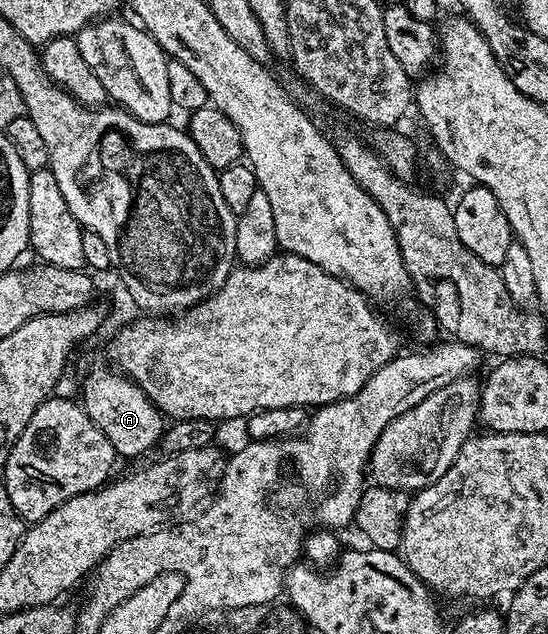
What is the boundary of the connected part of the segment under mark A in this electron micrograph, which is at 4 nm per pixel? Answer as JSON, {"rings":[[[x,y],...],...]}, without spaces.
{"rings":[[[97,369],[86,375],[80,397],[86,415],[107,439],[111,439],[111,447],[115,447],[118,458],[141,457],[148,449],[156,450],[167,428],[166,418],[131,378],[109,369]]]}

